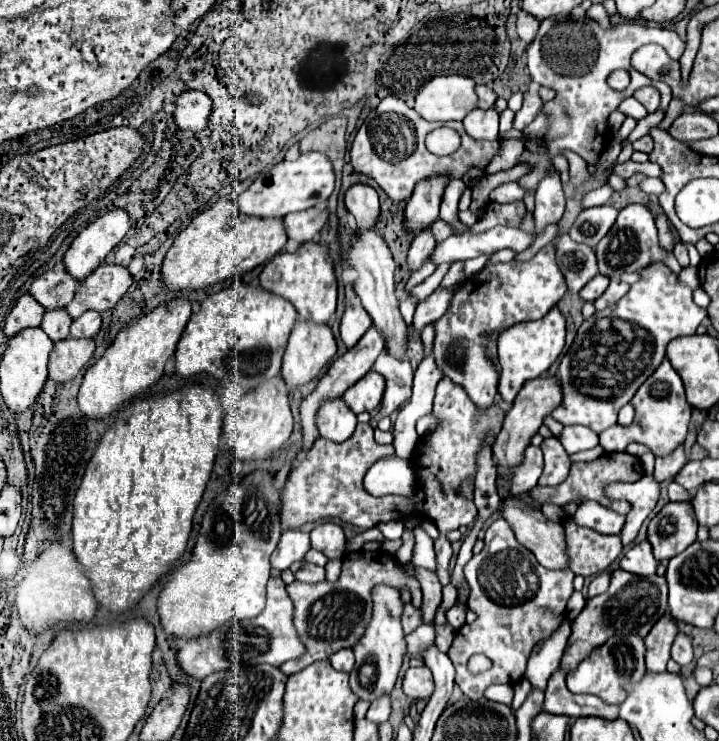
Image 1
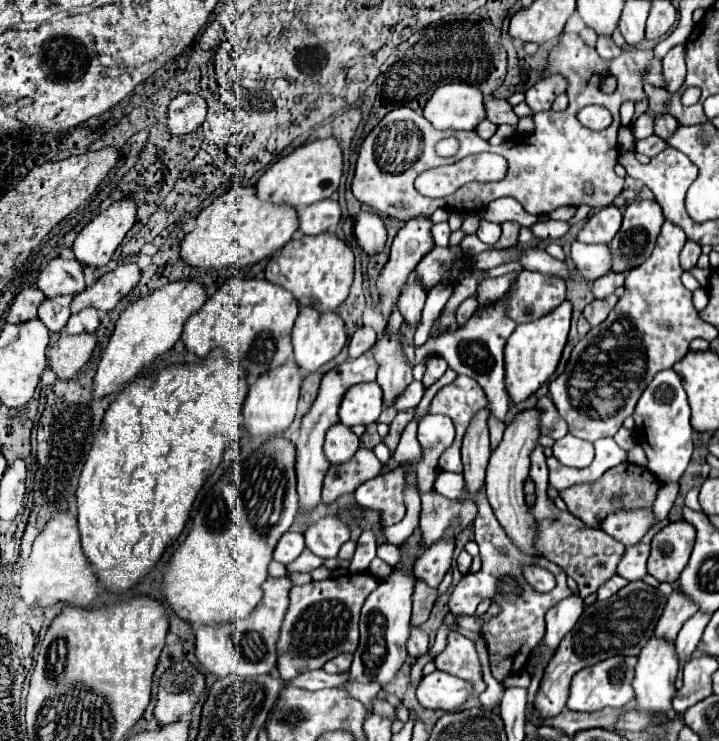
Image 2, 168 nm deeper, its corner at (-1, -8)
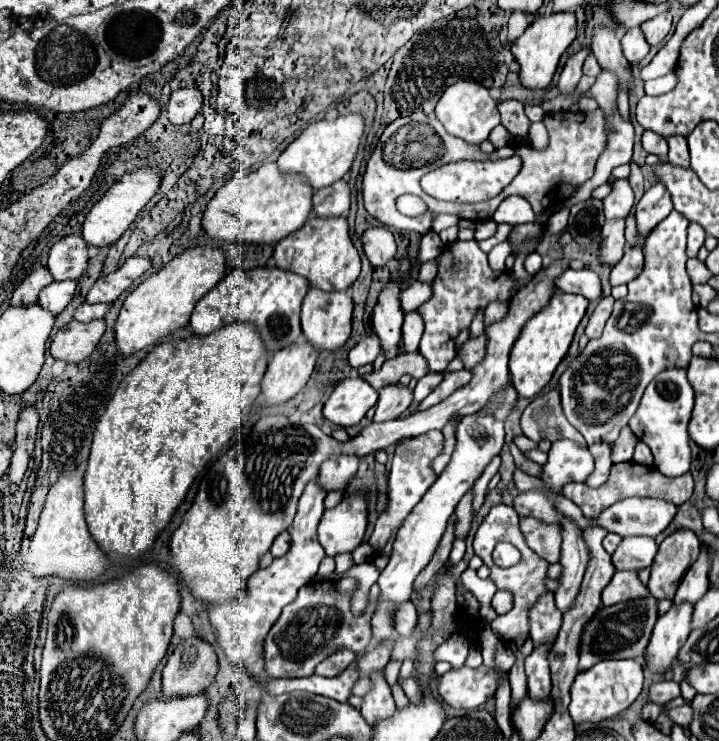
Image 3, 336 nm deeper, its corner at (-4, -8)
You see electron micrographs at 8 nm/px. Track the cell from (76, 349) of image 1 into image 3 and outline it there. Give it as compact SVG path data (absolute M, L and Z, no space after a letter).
M72 320L54 334L50 342L50 354L56 360L80 362L82 358L88 358L88 354L92 354L104 330L106 330L104 320L92 320L88 324Z

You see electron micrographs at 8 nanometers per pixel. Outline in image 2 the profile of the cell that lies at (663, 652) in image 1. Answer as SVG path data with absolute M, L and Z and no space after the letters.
M673 588L673 594L669 596L669 600L663 608L663 616L657 622L655 634L669 638L669 640L675 640L675 636L679 634L685 620L689 620L697 610L699 608L693 600L689 600L685 594L681 594L681 590Z

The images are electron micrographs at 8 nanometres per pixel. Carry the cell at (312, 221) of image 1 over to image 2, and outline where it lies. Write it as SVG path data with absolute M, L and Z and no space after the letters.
M325 198L325 200L313 202L311 206L297 208L297 212L299 212L299 230L309 236L321 234L321 232L335 232L341 220L339 202L333 198Z

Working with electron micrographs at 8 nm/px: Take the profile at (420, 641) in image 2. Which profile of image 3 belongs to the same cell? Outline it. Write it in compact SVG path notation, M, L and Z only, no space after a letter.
M412 602L402 604L402 606L396 610L394 620L396 620L396 630L398 630L398 634L402 634L402 636L406 636L406 638L410 638L410 636L416 634L418 610L416 610L416 606L414 606Z

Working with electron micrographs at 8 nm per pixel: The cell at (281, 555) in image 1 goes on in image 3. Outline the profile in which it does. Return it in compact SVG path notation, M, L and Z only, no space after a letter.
M282 532L282 534L274 540L270 552L272 552L274 558L280 558L280 556L284 556L288 550L290 550L290 534L288 534L288 532Z

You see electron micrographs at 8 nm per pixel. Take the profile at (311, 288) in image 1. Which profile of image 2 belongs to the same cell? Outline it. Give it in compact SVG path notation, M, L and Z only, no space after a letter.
M321 232L317 236L295 236L267 262L265 276L269 282L283 286L293 292L299 306L313 306L315 310L337 310L337 306L347 298L353 284L355 256L351 248L331 232Z

